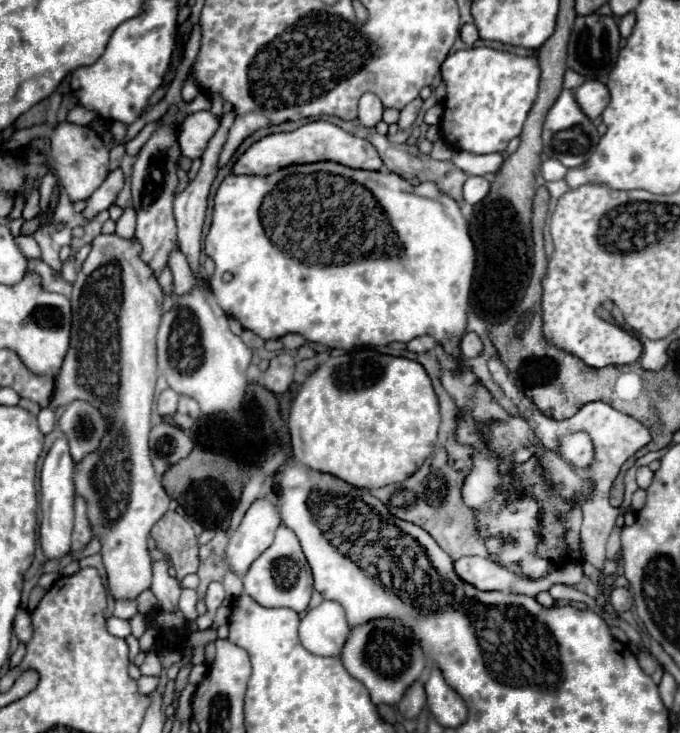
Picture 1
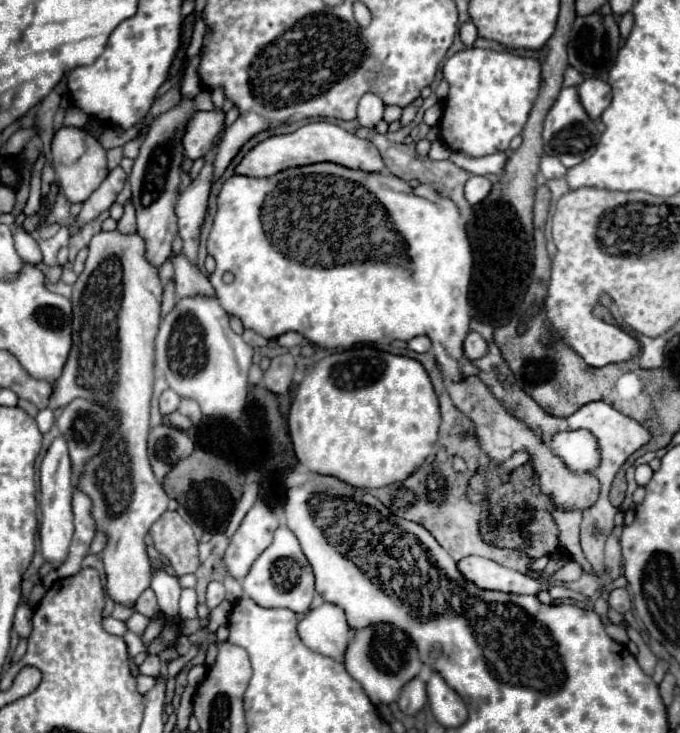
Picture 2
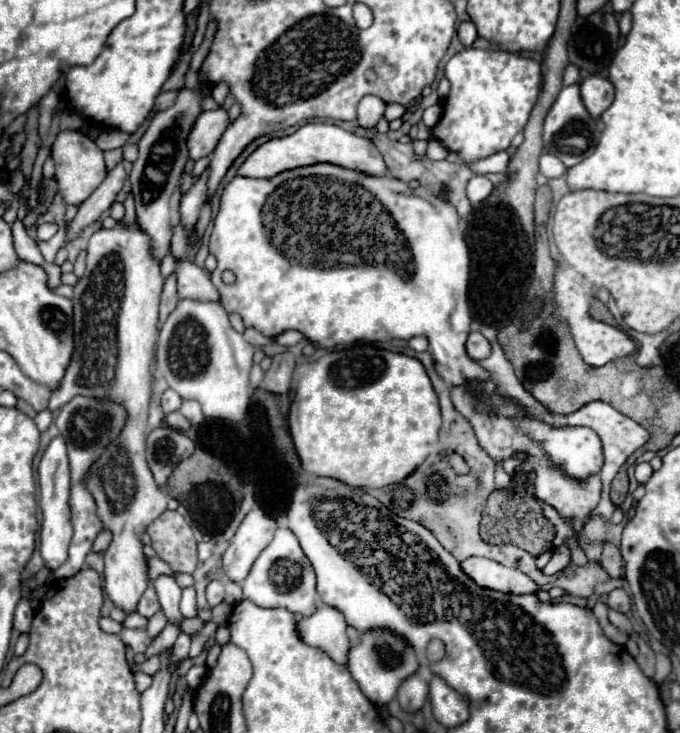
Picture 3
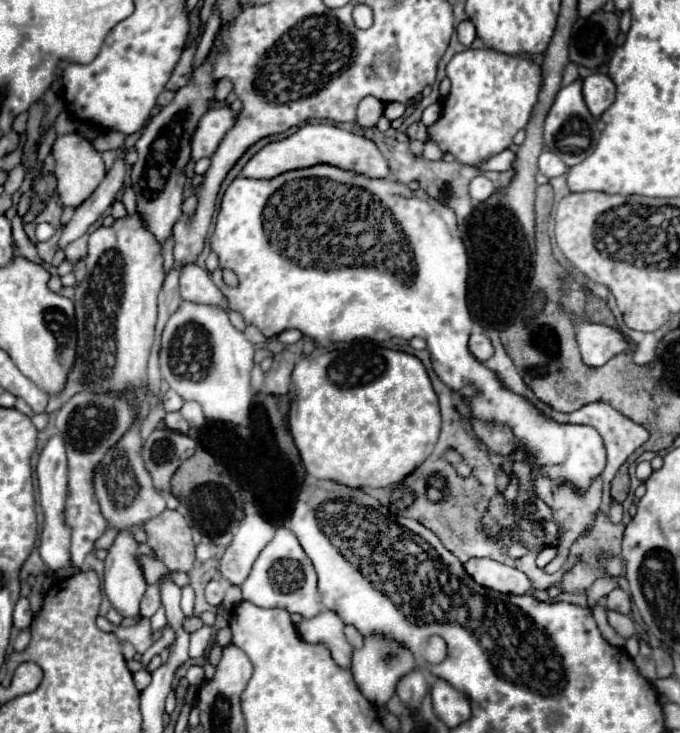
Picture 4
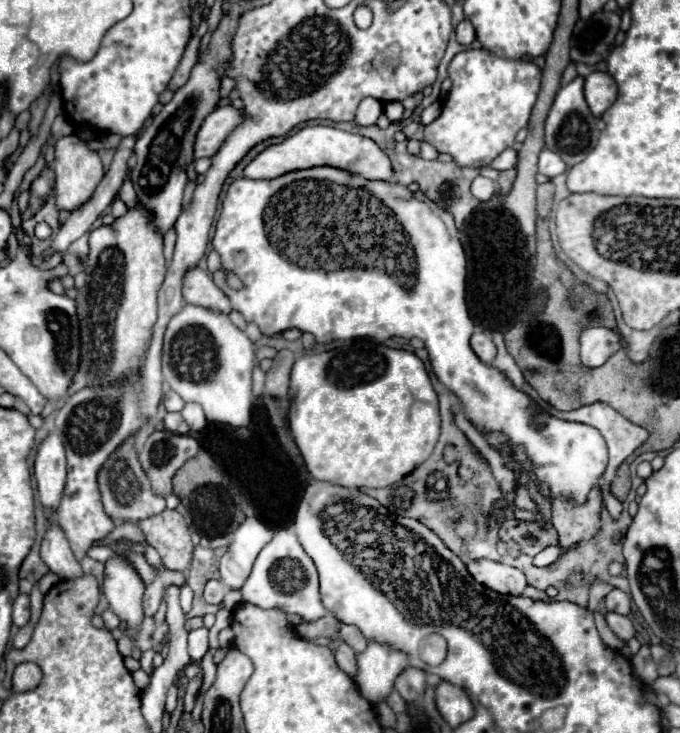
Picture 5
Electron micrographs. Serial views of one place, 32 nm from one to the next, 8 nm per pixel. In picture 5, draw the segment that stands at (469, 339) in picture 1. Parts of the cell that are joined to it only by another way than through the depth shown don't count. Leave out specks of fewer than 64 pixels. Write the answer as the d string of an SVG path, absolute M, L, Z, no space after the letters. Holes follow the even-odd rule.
M482 330L474 332L474 336L472 336L472 348L474 348L476 356L482 362L486 362L486 364L490 364L494 360L494 356L496 356L496 346L494 346L492 338L486 332L482 332Z

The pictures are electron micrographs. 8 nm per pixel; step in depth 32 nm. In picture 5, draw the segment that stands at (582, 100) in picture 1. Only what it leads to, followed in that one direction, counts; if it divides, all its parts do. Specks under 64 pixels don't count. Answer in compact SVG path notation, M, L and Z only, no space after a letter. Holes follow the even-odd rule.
M592 72L586 78L584 94L586 94L586 102L592 110L592 114L602 116L604 110L608 110L618 96L616 80L608 72Z

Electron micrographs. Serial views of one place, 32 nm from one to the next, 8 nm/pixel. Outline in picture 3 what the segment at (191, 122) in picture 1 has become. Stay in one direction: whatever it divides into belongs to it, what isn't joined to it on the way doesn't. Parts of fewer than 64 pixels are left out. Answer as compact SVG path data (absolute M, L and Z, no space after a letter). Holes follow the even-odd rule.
M216 108L216 110L202 112L188 136L190 158L200 160L202 156L210 156L228 126L230 126L228 110Z

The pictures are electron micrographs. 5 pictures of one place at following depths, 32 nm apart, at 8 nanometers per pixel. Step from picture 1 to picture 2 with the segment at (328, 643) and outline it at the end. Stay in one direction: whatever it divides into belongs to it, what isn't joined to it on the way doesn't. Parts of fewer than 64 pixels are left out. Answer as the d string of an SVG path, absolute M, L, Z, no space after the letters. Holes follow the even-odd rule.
M322 604L298 622L298 636L314 652L318 650L324 656L344 662L344 652L350 642L348 628L346 616L336 604Z

